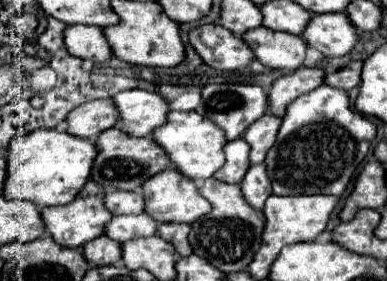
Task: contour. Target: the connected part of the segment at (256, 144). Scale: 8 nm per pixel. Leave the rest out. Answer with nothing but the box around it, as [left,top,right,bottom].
[243,114,283,164]

